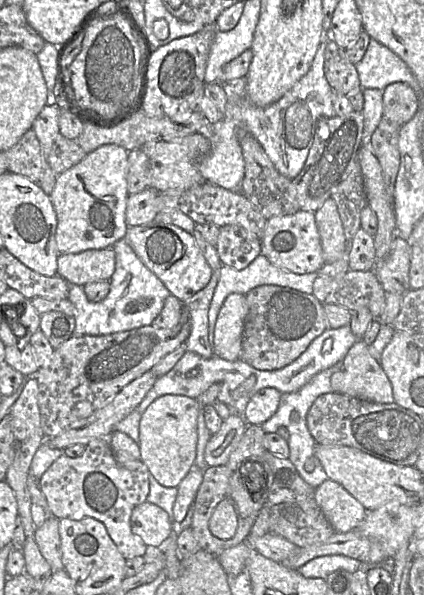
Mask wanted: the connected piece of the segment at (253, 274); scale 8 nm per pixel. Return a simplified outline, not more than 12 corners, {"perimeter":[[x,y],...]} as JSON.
{"perimeter":[[259,254],[246,268],[222,265],[208,312],[208,339],[231,293],[261,285],[312,294],[318,272],[296,274]]}

